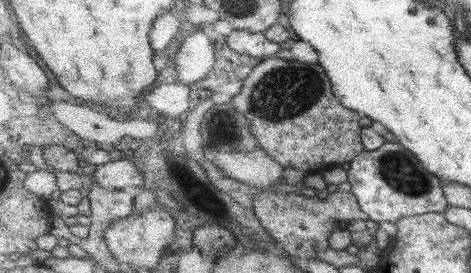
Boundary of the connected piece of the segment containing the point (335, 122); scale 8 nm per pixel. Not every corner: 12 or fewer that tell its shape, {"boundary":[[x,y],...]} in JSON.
{"boundary":[[268,57],[231,102],[270,158],[323,174],[365,151],[319,62]]}

